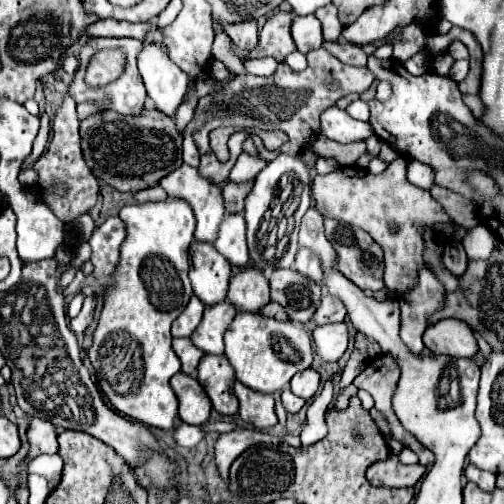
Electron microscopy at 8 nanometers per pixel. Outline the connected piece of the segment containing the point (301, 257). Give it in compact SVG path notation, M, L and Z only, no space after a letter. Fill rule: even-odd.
M308 248L298 250L296 260L294 260L294 270L312 278L314 282L322 282L324 278L324 272L320 270L320 258L316 258L316 254L312 254L312 250Z

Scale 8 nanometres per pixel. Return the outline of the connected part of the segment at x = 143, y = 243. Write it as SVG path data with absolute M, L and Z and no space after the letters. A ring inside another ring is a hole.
M166 198L160 202L144 202L144 204L130 204L120 210L120 218L126 224L126 240L120 248L120 262L116 272L112 274L112 286L102 292L102 312L98 326L94 330L94 340L88 350L88 358L96 370L96 380L110 400L110 404L130 420L142 422L146 426L154 426L160 430L176 428L178 418L178 398L170 388L170 378L180 372L180 360L176 358L174 350L170 350L172 334L170 326L178 318L178 314L186 308L192 286L188 278L188 246L194 240L194 214L188 208L188 202L182 198Z

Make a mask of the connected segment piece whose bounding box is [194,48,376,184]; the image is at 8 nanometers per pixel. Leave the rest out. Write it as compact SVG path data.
M324 48L308 52L308 68L302 72L294 72L288 68L288 64L280 64L276 74L268 76L268 78L260 78L260 76L252 76L252 74L236 76L232 82L228 82L224 86L222 94L220 92L216 94L216 102L212 104L212 112L210 112L210 120L202 126L202 130L198 130L194 134L196 146L200 150L198 172L204 178L210 178L220 184L224 184L228 180L230 170L224 170L224 162L218 162L218 158L214 156L210 142L208 142L208 134L214 128L240 126L244 130L256 130L256 128L284 130L284 132L288 132L290 140L280 150L262 154L262 158L272 160L280 152L298 154L304 148L304 144L308 142L308 138L320 132L318 126L320 126L322 110L326 110L328 106L334 106L336 100L346 94L352 94L352 92L360 94L360 92L368 90L368 86L374 80L376 80L374 74L366 66L346 66L338 58L328 54L328 50L324 50Z

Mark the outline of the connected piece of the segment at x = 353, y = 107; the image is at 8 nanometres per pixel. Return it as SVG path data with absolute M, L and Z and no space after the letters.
M354 100L348 108L346 108L346 112L352 116L352 118L356 118L356 120L368 120L370 118L370 110L368 110L368 102L364 102L364 100Z

